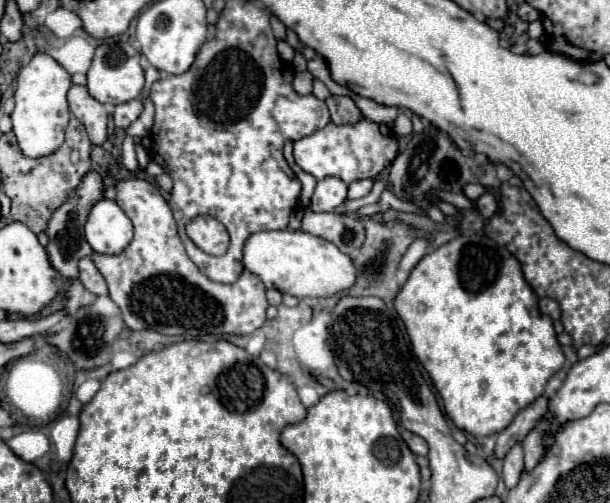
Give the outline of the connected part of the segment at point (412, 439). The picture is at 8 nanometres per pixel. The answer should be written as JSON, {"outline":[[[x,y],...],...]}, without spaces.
{"outline":[[[404,431],[402,437],[404,437],[404,441],[408,443],[408,447],[410,447],[410,451],[412,451],[414,455],[426,455],[426,453],[428,453],[426,441],[424,441],[422,437],[418,437],[418,435],[410,433],[410,431]]]}

